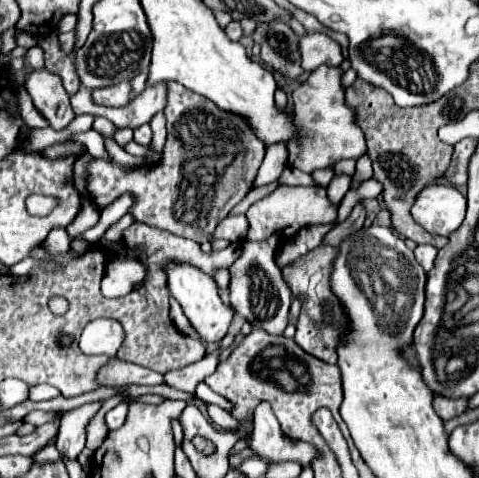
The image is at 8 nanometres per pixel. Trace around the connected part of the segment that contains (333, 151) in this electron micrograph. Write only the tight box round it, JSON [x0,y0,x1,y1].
[289,66,367,172]

